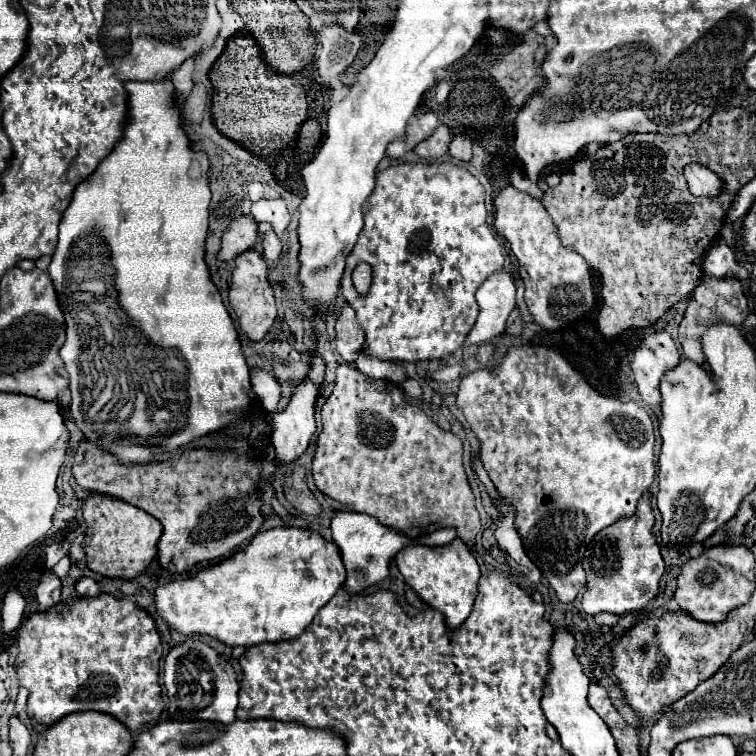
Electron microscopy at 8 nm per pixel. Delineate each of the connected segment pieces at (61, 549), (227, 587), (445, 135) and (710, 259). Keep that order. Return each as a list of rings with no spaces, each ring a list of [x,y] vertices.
[[[63,541],[63,543],[53,543],[47,547],[47,567],[53,567],[63,555],[69,553],[69,543]]]
[[[275,527],[275,529],[269,529],[269,531],[263,531],[259,535],[255,535],[255,539],[241,551],[237,551],[235,555],[215,563],[215,565],[209,565],[201,571],[197,571],[195,575],[187,577],[187,579],[179,579],[179,581],[169,581],[161,587],[155,589],[153,593],[153,599],[155,599],[155,607],[157,607],[157,615],[171,627],[175,629],[177,633],[185,635],[185,637],[191,637],[191,635],[209,635],[229,647],[253,647],[253,645],[259,645],[259,643],[265,643],[265,641],[287,641],[287,639],[295,639],[299,637],[313,621],[313,617],[319,613],[319,609],[335,595],[335,591],[341,587],[341,583],[345,581],[345,567],[343,567],[343,561],[341,561],[341,553],[337,549],[335,543],[329,543],[325,541],[321,535],[313,533],[313,531],[305,531],[305,529],[297,529],[297,527]]]
[[[439,125],[429,139],[415,147],[415,153],[423,159],[437,159],[449,151],[449,143],[451,143],[449,129],[445,125]]]
[[[721,239],[715,241],[715,247],[707,255],[703,255],[703,275],[711,277],[735,277],[743,280],[750,276],[749,271],[741,265],[737,265],[733,249],[727,247]]]

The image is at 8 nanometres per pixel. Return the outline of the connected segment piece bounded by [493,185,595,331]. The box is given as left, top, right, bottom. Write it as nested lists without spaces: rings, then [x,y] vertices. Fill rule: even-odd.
[[[509,185],[495,197],[493,205],[493,225],[497,233],[509,241],[511,251],[519,261],[519,271],[525,281],[525,301],[533,321],[543,329],[555,331],[589,313],[595,307],[595,293],[587,261],[579,257],[577,251],[571,251],[571,247],[563,247],[563,243],[559,243],[559,231],[543,203]]]

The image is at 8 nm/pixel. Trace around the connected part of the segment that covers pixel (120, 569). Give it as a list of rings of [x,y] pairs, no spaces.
[[[89,495],[83,507],[83,517],[87,523],[85,533],[85,553],[87,567],[109,579],[131,581],[141,575],[157,555],[157,543],[161,539],[161,523],[149,513],[117,501],[109,495]]]

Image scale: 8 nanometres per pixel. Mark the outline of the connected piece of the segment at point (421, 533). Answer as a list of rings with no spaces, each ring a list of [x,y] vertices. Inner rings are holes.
[[[339,365],[335,387],[321,407],[321,421],[323,431],[313,459],[313,479],[321,493],[343,503],[349,511],[367,513],[379,523],[395,527],[411,539],[425,537],[441,527],[455,527],[457,535],[473,547],[481,523],[463,467],[461,439],[455,433],[437,427],[421,407],[407,403],[397,383],[369,379],[355,367]]]

